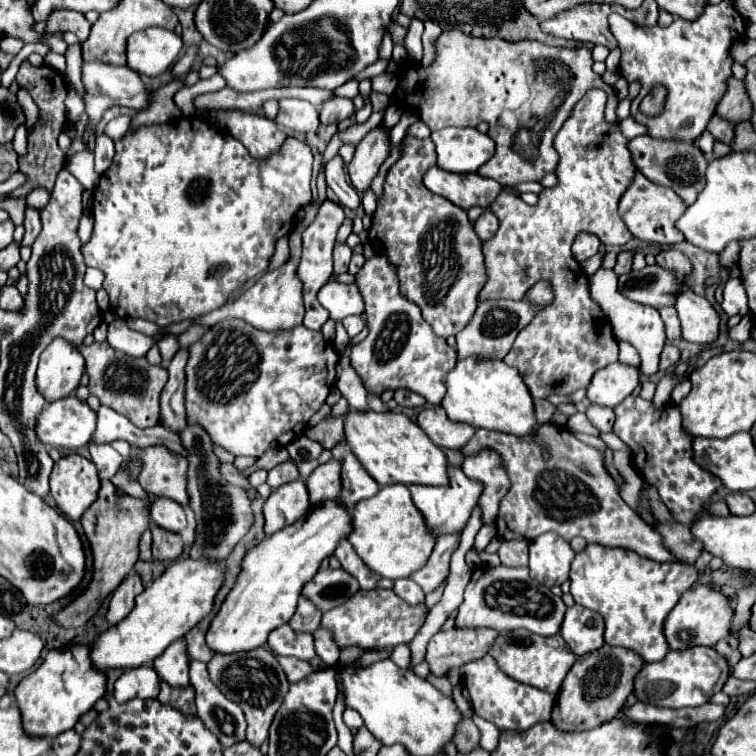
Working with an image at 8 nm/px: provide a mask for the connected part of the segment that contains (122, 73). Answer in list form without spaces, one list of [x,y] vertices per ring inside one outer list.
[[[90,59],[82,63],[82,85],[84,85],[84,105],[86,105],[86,113],[90,117],[90,151],[94,149],[94,133],[96,133],[96,125],[100,123],[102,115],[106,109],[120,105],[120,107],[130,107],[136,111],[142,111],[150,105],[150,93],[144,89],[144,83],[140,81],[140,75],[130,69],[130,67],[116,67],[110,63],[104,63],[100,59]]]

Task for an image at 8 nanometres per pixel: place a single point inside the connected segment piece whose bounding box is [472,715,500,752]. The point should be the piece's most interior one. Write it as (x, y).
(489, 732)

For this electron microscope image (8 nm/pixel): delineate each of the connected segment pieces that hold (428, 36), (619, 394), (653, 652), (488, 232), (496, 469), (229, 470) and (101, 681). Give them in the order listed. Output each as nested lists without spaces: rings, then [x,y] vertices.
[[[427,20],[424,22],[424,35],[422,35],[422,43],[424,43],[424,49],[426,49],[426,55],[432,53],[432,43],[436,41],[436,37],[441,35],[442,28],[433,20]]]
[[[610,363],[600,369],[588,387],[588,399],[596,405],[616,407],[622,403],[640,383],[640,371],[632,365],[624,363]]]
[[[588,543],[572,561],[570,593],[578,605],[602,613],[606,623],[604,639],[608,645],[632,649],[646,663],[652,663],[662,661],[668,653],[664,619],[696,579],[698,571],[690,565],[662,565],[624,547]]]
[[[486,209],[486,211],[476,219],[476,223],[474,223],[474,231],[476,231],[476,235],[478,235],[482,241],[490,239],[490,237],[496,233],[496,229],[498,229],[498,219],[496,219],[494,213],[488,211],[488,209]]]
[[[482,449],[476,455],[468,455],[462,463],[462,471],[468,477],[474,477],[484,483],[484,491],[480,497],[480,507],[482,507],[482,517],[484,523],[490,525],[494,523],[498,515],[498,505],[500,499],[508,493],[510,489],[510,479],[506,473],[506,467],[500,459],[500,455],[494,449]]]
[[[222,463],[220,465],[220,473],[224,475],[224,479],[236,487],[250,487],[248,479],[244,475],[240,475],[240,471],[232,465],[232,463]]]
[[[74,645],[54,649],[46,655],[42,665],[24,677],[16,687],[16,699],[22,713],[22,723],[32,737],[56,737],[64,729],[72,729],[80,715],[90,711],[94,703],[106,693],[106,673],[94,669],[90,647]]]

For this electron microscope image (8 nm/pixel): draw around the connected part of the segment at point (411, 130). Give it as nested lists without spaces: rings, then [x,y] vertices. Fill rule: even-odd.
[[[417,120],[408,128],[406,135],[424,139],[430,137],[430,133],[431,131],[427,125],[421,120]]]

